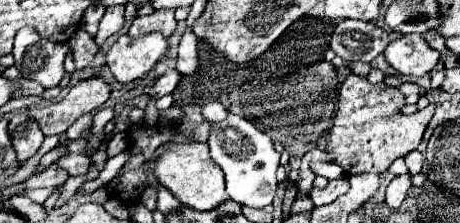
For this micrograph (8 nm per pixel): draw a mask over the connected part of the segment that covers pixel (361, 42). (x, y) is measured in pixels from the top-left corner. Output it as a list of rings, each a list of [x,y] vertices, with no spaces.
[[[344,19],[334,27],[330,47],[332,51],[348,61],[370,63],[388,45],[388,33],[374,23]]]

